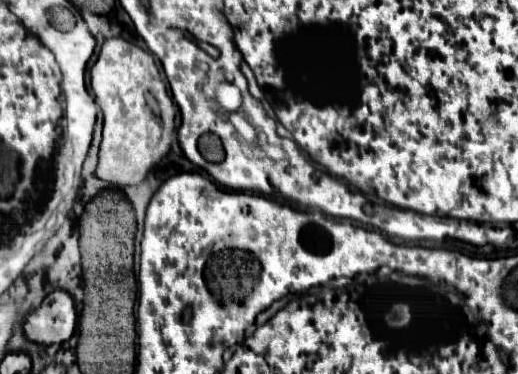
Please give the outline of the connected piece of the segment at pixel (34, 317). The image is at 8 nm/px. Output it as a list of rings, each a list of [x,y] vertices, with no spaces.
[[[55,290],[27,314],[23,332],[27,340],[51,346],[69,340],[75,330],[75,322],[77,314],[73,298],[63,290]]]

